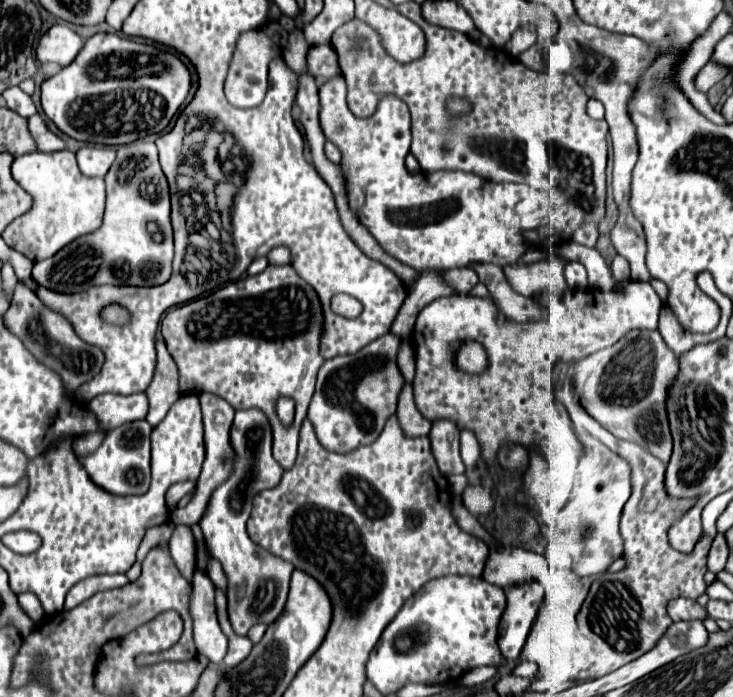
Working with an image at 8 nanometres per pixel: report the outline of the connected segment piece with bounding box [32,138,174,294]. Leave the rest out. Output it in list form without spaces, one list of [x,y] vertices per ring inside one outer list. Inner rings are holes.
[[[136,140],[116,150],[116,160],[106,174],[106,212],[96,232],[72,240],[56,256],[36,262],[32,276],[56,292],[82,292],[98,284],[158,286],[172,274],[172,226],[168,182],[158,166],[158,150],[150,140]],[[154,180],[154,196],[144,196],[144,186]]]

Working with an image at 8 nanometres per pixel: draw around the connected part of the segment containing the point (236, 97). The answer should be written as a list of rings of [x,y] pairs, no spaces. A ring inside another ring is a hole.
[[[260,30],[242,32],[240,40],[236,42],[234,56],[230,60],[230,70],[228,70],[226,84],[224,84],[226,98],[238,108],[258,106],[264,100],[266,88],[268,88],[268,64],[276,56],[280,56],[280,48],[276,44],[272,44],[272,40],[264,32],[260,32]]]

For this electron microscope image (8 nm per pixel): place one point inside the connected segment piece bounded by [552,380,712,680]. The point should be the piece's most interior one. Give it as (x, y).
(624, 615)

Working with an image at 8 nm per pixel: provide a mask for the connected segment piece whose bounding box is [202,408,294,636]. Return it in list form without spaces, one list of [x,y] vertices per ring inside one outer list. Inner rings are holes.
[[[258,408],[236,412],[232,426],[232,446],[236,450],[236,470],[230,480],[220,484],[212,492],[208,512],[202,518],[202,532],[208,552],[224,566],[224,574],[228,580],[226,598],[230,624],[238,636],[246,636],[252,624],[270,624],[280,616],[286,604],[290,574],[294,566],[286,560],[280,560],[278,556],[272,556],[272,552],[254,544],[246,534],[246,520],[252,510],[254,494],[266,488],[274,488],[274,484],[268,482],[278,484],[284,472],[272,456],[272,428],[264,412],[260,412]]]

